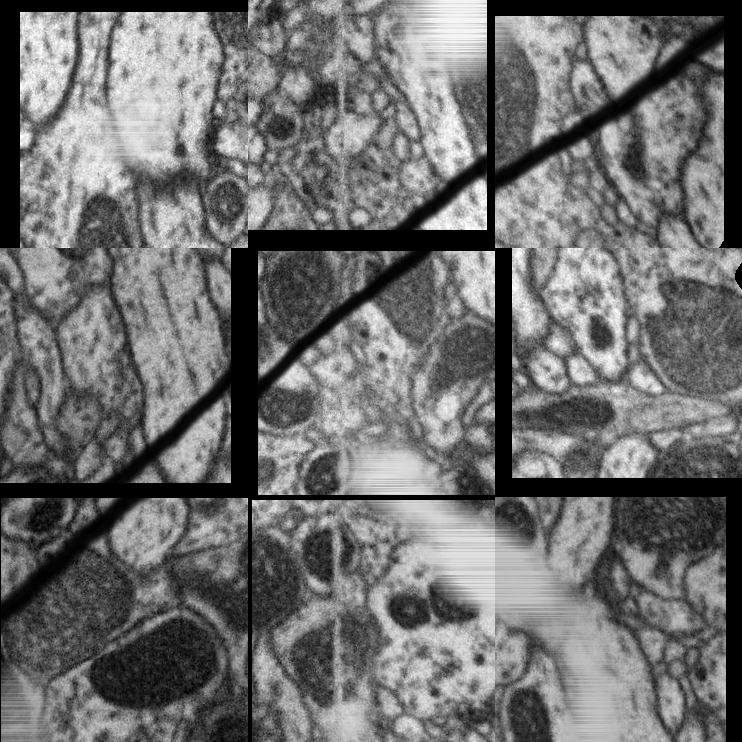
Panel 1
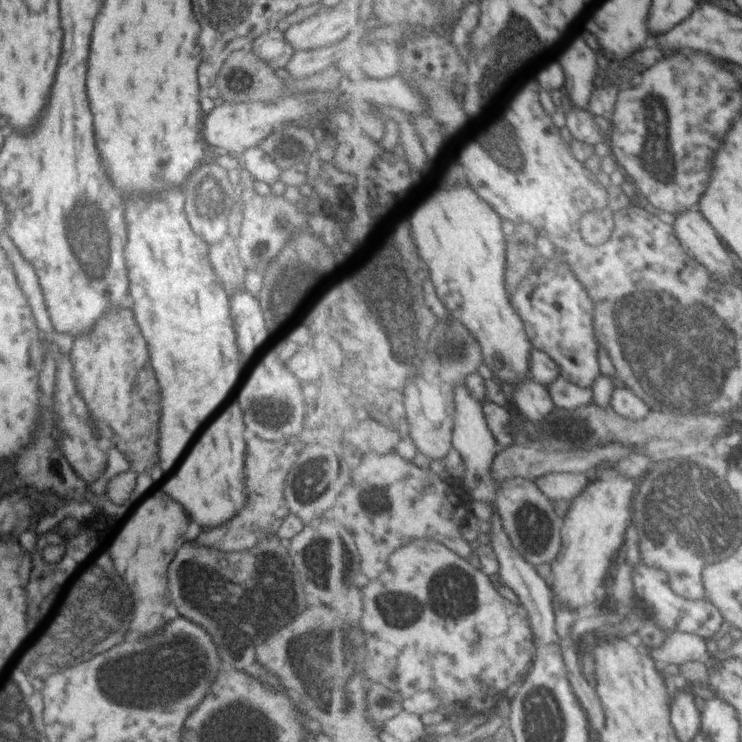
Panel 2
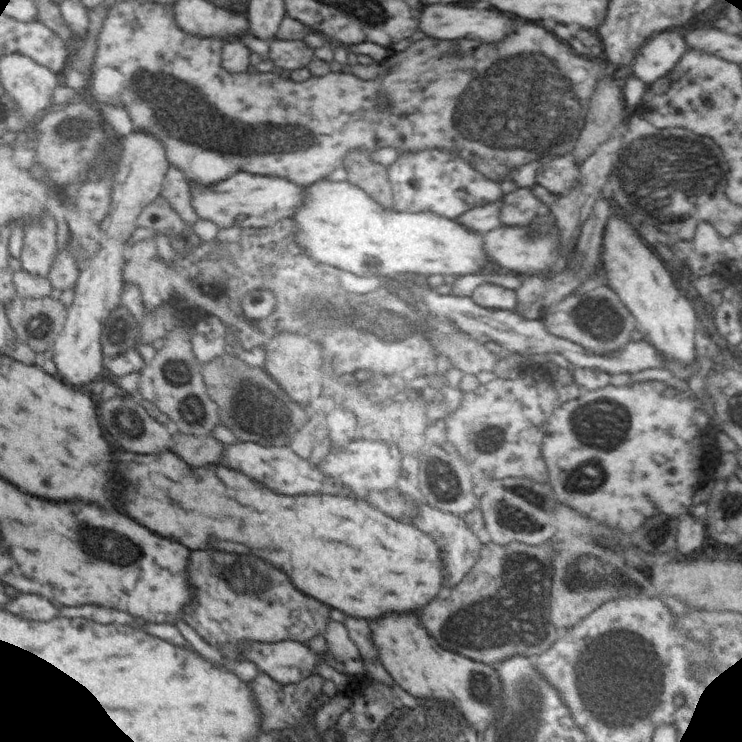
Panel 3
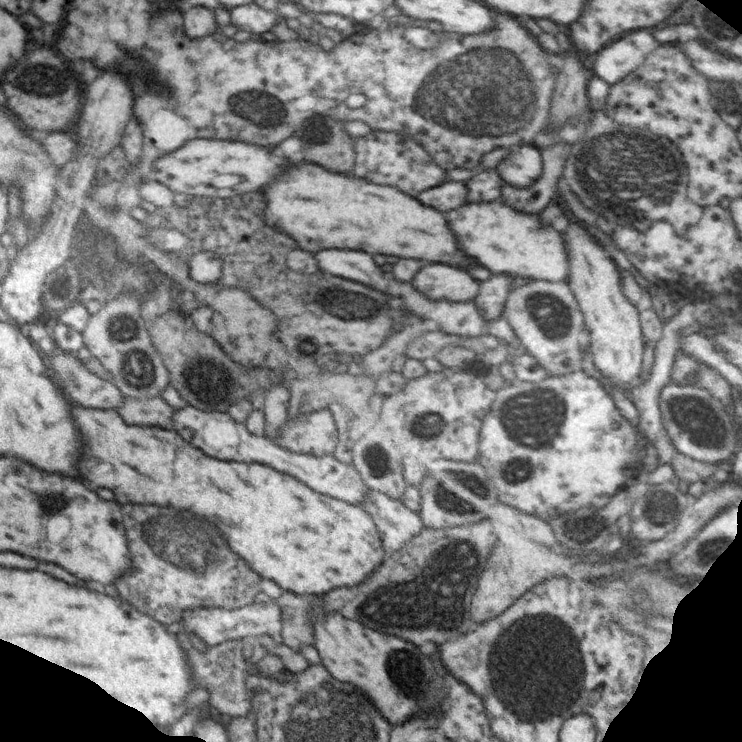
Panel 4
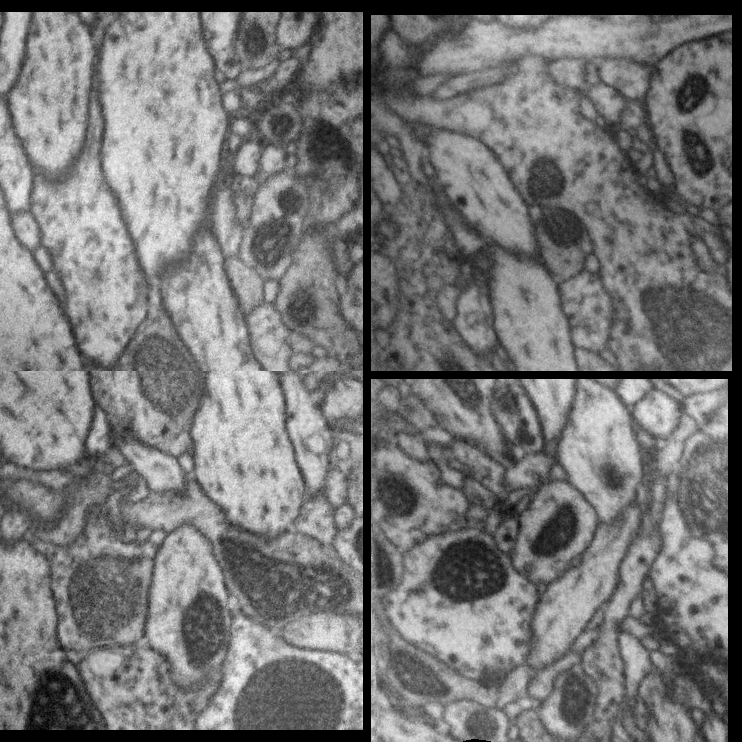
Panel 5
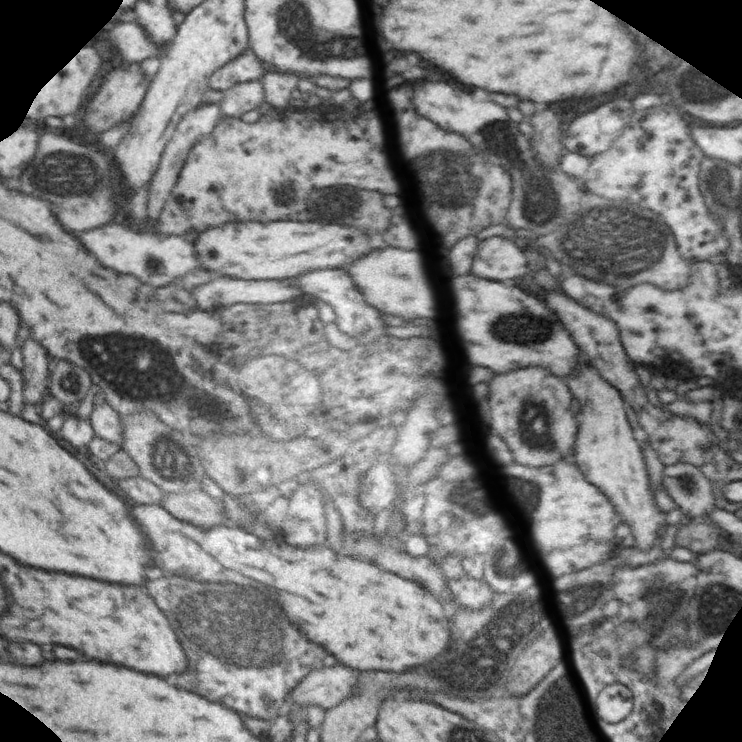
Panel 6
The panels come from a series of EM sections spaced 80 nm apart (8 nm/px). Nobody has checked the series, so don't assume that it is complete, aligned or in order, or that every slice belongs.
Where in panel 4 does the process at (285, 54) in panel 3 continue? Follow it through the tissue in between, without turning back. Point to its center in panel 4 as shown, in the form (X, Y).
(250, 18)

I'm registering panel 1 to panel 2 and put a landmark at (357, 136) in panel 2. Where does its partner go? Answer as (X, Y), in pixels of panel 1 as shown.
(343, 117)

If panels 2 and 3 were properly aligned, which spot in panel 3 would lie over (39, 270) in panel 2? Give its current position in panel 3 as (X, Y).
(97, 600)

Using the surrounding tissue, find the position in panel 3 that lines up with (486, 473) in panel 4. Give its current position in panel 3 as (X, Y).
(553, 488)

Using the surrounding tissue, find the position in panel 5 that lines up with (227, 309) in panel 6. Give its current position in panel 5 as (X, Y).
(415, 203)

